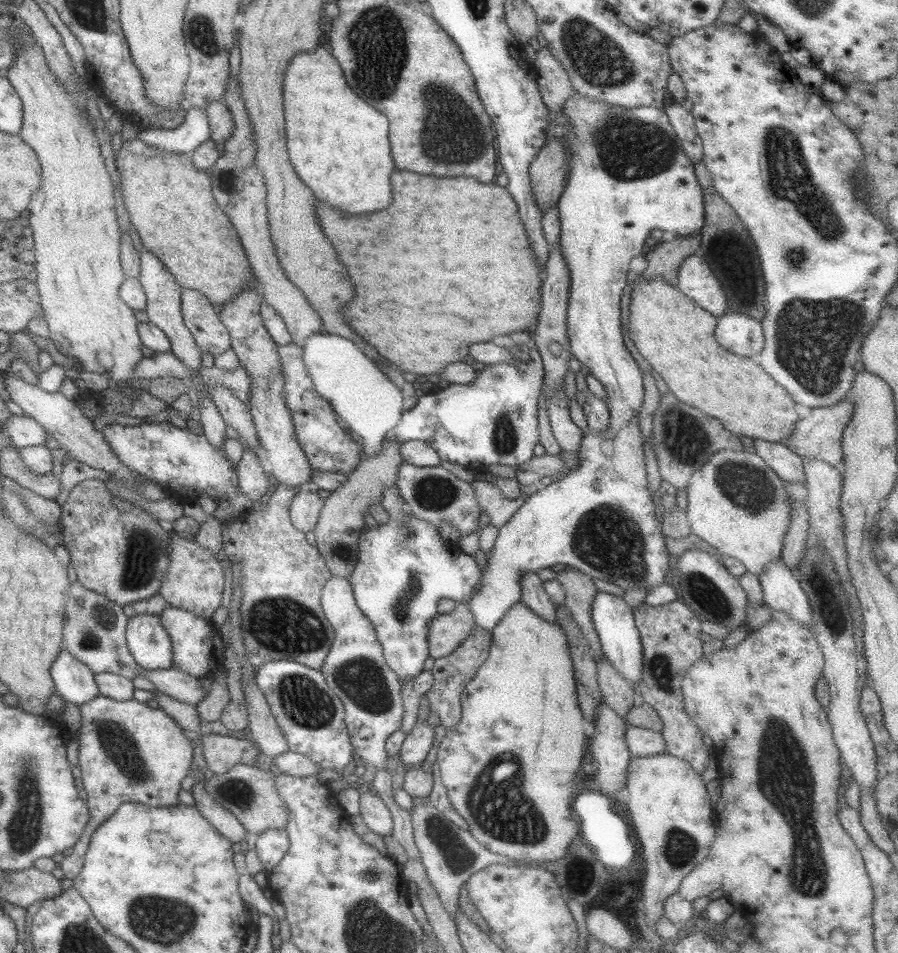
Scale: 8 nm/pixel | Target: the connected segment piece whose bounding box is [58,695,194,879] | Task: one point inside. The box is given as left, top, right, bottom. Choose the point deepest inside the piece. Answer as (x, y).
(129, 752)

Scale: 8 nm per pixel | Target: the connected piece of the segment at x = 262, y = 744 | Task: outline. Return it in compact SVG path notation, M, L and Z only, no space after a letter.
M243 682L245 706L249 714L247 732L261 752L270 758L276 758L289 750L282 730L256 682Z

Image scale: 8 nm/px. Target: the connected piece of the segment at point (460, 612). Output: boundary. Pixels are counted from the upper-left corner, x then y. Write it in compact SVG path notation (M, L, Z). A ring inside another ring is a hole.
M468 601L458 603L448 614L438 613L430 624L430 657L436 659L453 654L462 640L472 634L474 627L474 615L470 612Z

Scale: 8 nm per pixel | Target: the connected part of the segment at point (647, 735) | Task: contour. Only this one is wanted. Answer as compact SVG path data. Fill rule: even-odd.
M629 725L625 741L632 757L640 758L667 752L663 734L644 727Z

